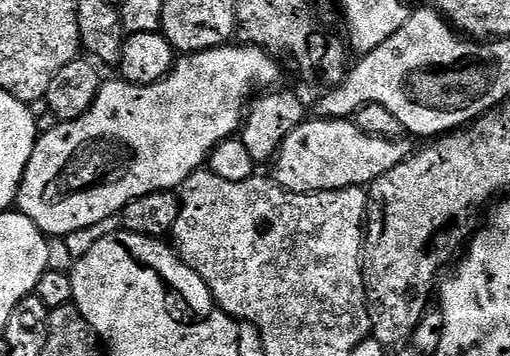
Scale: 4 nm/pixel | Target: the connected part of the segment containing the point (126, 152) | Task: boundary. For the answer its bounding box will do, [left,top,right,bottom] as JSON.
[16,46,280,238]

